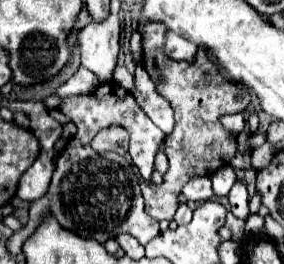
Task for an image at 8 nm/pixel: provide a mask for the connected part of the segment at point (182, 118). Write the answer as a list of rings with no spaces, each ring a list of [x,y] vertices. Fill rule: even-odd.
[[[146,23],[142,27],[142,49],[144,49],[144,59],[142,65],[148,71],[150,79],[158,87],[158,93],[164,99],[170,99],[170,105],[174,109],[176,125],[170,135],[164,139],[164,153],[168,157],[168,171],[164,175],[162,185],[150,185],[144,180],[140,187],[144,199],[146,199],[146,213],[154,217],[156,221],[172,221],[180,201],[178,195],[182,193],[182,187],[198,175],[212,175],[218,167],[226,165],[232,161],[236,155],[236,137],[228,133],[222,123],[218,121],[220,115],[226,113],[238,113],[248,107],[250,103],[250,93],[226,79],[218,67],[210,61],[206,47],[198,47],[198,53],[192,63],[188,61],[170,61],[162,53],[166,37],[166,27],[162,23]]]

